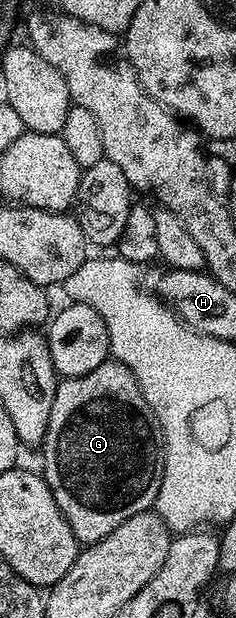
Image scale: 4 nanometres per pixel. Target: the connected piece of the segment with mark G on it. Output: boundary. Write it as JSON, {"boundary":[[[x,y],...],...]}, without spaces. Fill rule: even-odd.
{"boundary":[[[106,360],[87,372],[87,376],[61,378],[55,400],[51,400],[51,420],[47,420],[45,450],[45,483],[55,496],[55,504],[63,512],[78,543],[98,542],[107,537],[123,520],[131,520],[139,512],[150,509],[157,501],[163,480],[165,447],[161,425],[151,412],[131,368],[116,360]]]}

